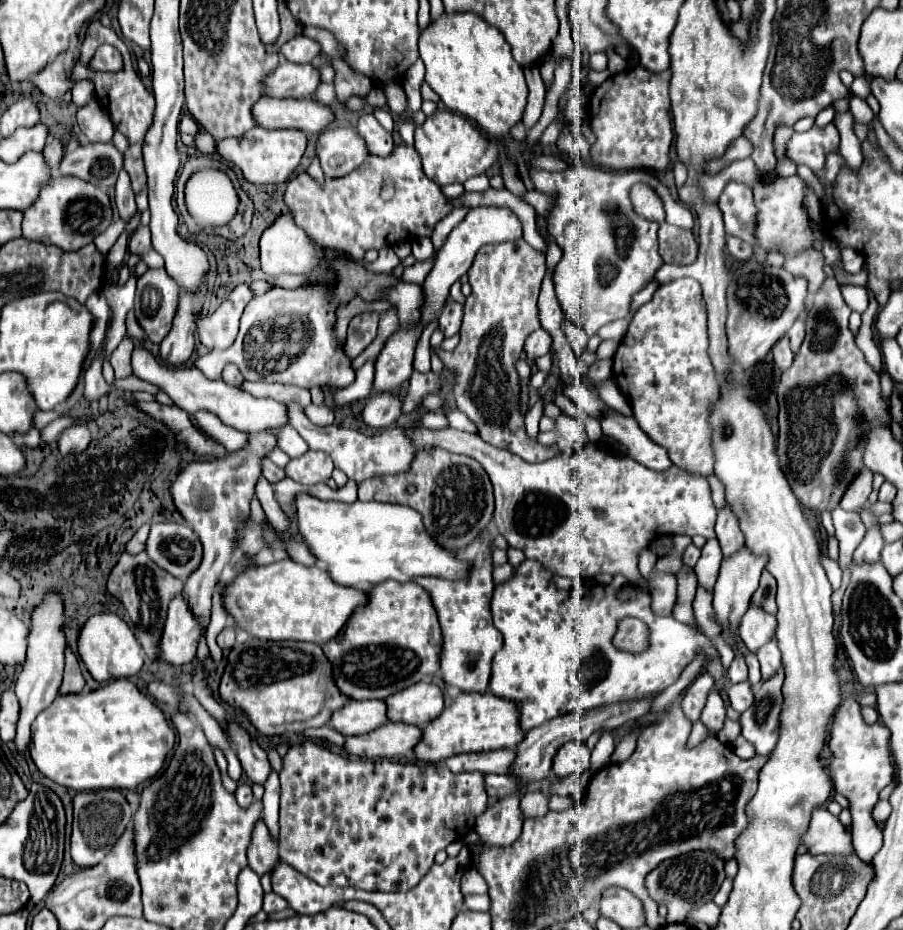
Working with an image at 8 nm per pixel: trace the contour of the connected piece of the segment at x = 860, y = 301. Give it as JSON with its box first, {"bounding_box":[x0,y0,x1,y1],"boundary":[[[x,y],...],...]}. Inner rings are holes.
{"bounding_box":[841,285,869,315],"boundary":[[[841,285],[841,293],[843,293],[843,299],[845,299],[845,303],[849,305],[851,311],[857,311],[859,315],[865,313],[869,301],[867,301],[867,291],[863,287]]]}

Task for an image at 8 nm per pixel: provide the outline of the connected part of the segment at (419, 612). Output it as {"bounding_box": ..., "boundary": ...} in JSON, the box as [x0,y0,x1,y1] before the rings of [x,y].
{"bounding_box":[321,581,441,699],"boundary":[[[383,581],[383,585],[373,585],[367,593],[369,601],[357,607],[345,627],[339,631],[337,637],[329,639],[321,645],[325,657],[331,663],[333,681],[341,695],[349,699],[387,699],[391,693],[387,691],[401,691],[409,685],[421,681],[423,675],[435,673],[439,669],[439,649],[441,649],[441,633],[435,611],[431,609],[429,593],[419,587],[417,583],[399,583],[399,581]]]}

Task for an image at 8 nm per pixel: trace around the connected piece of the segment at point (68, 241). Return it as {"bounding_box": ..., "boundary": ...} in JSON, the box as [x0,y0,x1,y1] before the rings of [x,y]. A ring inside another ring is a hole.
{"bounding_box":[23,177,111,251],"boundary":[[[51,177],[51,181],[47,185],[41,187],[39,197],[23,211],[23,237],[29,241],[49,241],[51,245],[57,245],[63,251],[75,251],[81,249],[83,245],[89,245],[99,233],[103,233],[109,223],[111,223],[111,203],[105,191],[101,191],[99,187],[87,183],[87,181],[79,181],[77,177]]]}

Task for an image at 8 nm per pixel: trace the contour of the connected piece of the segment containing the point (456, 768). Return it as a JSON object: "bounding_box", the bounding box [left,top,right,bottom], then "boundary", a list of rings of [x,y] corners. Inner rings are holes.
{"bounding_box":[445,749,513,773],"boundary":[[[513,749],[481,751],[481,753],[461,753],[445,759],[445,765],[453,773],[461,771],[481,771],[481,773],[507,773],[513,761]]]}

